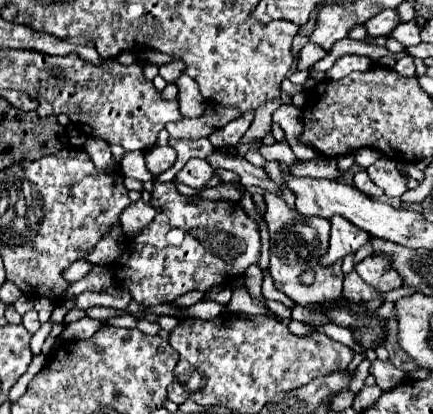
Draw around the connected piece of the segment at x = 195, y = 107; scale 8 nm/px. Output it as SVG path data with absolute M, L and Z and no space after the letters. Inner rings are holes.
M181 75L175 85L179 87L177 101L179 101L181 115L183 117L195 117L195 115L203 113L203 107L207 107L207 105L197 89L197 83L189 75Z

